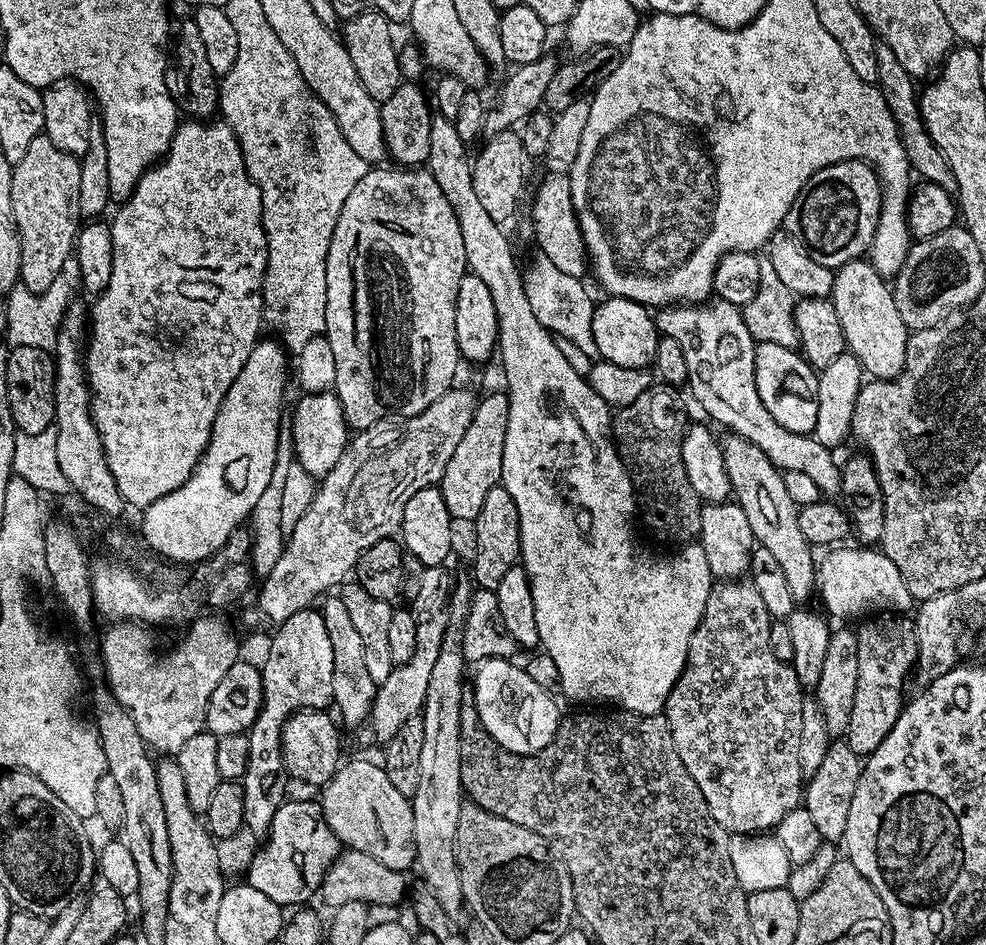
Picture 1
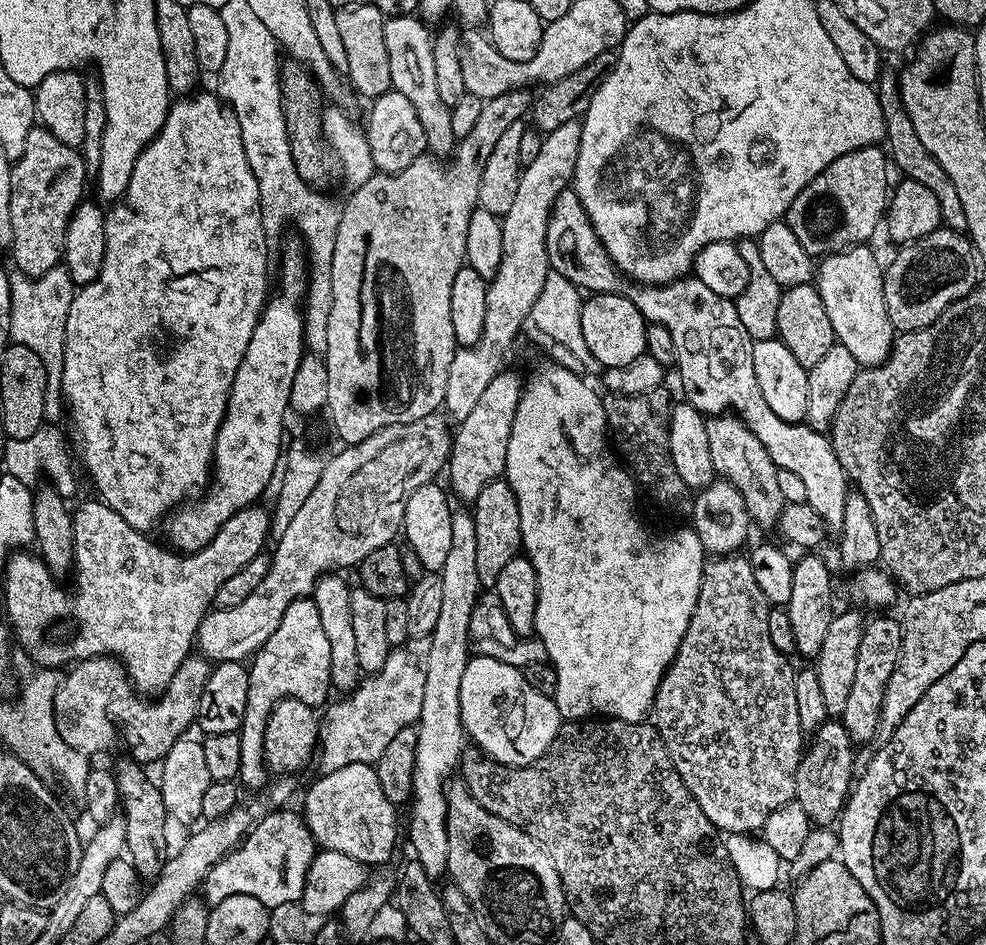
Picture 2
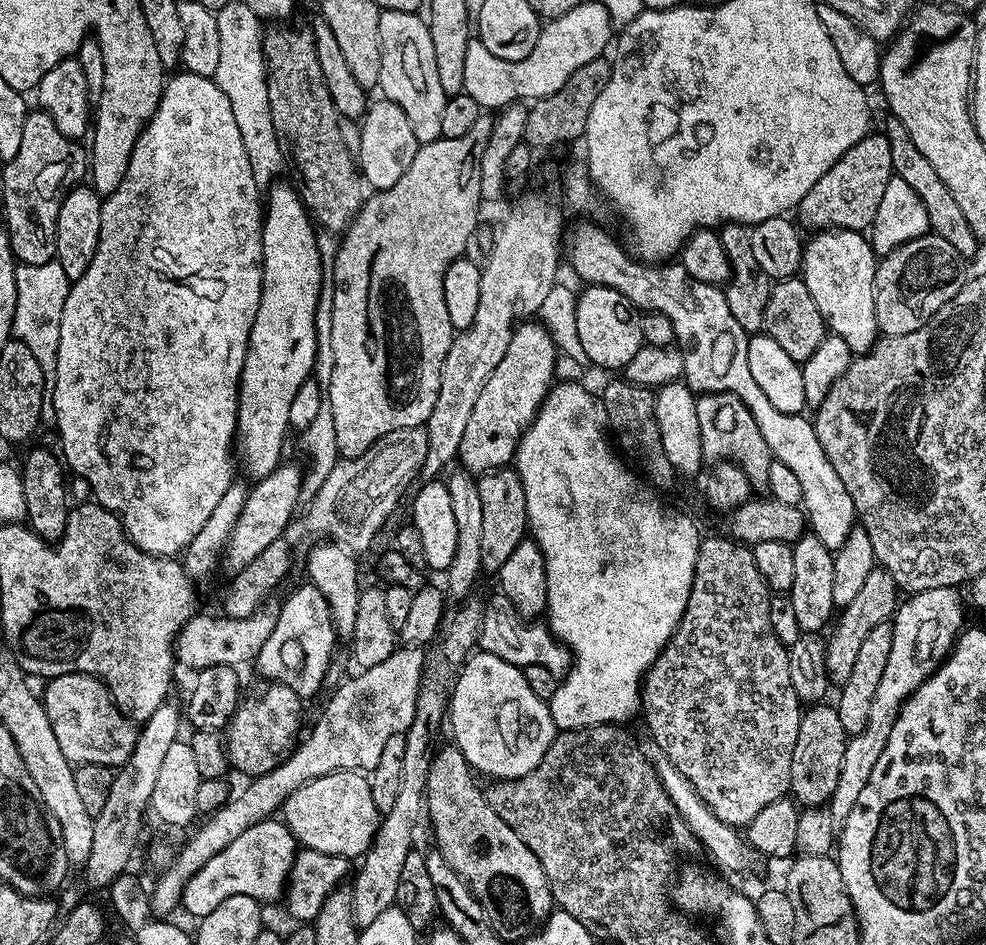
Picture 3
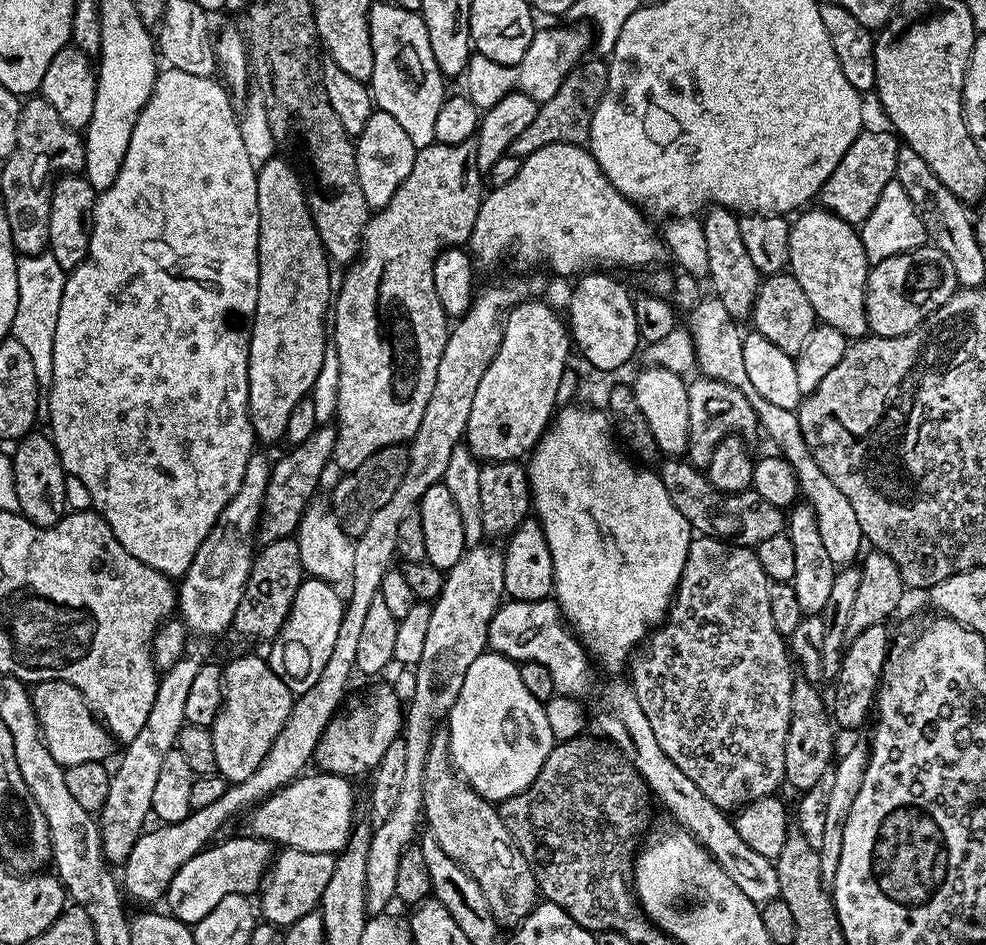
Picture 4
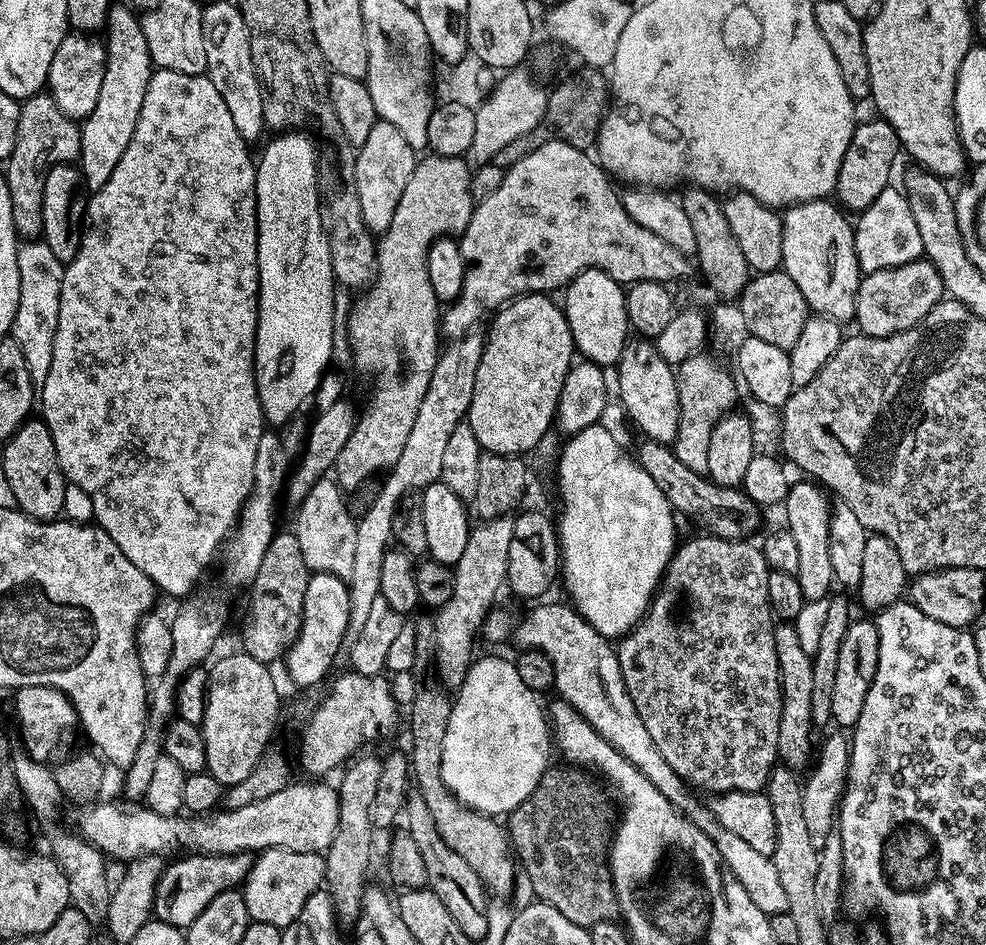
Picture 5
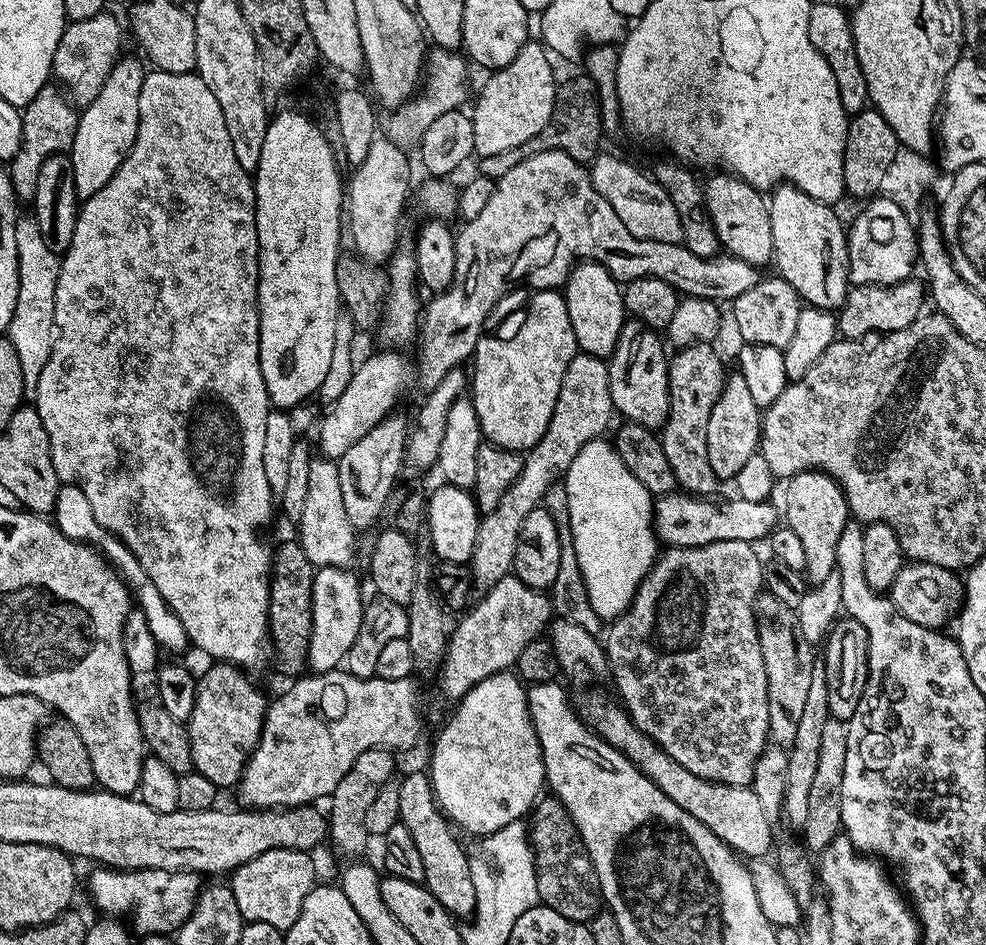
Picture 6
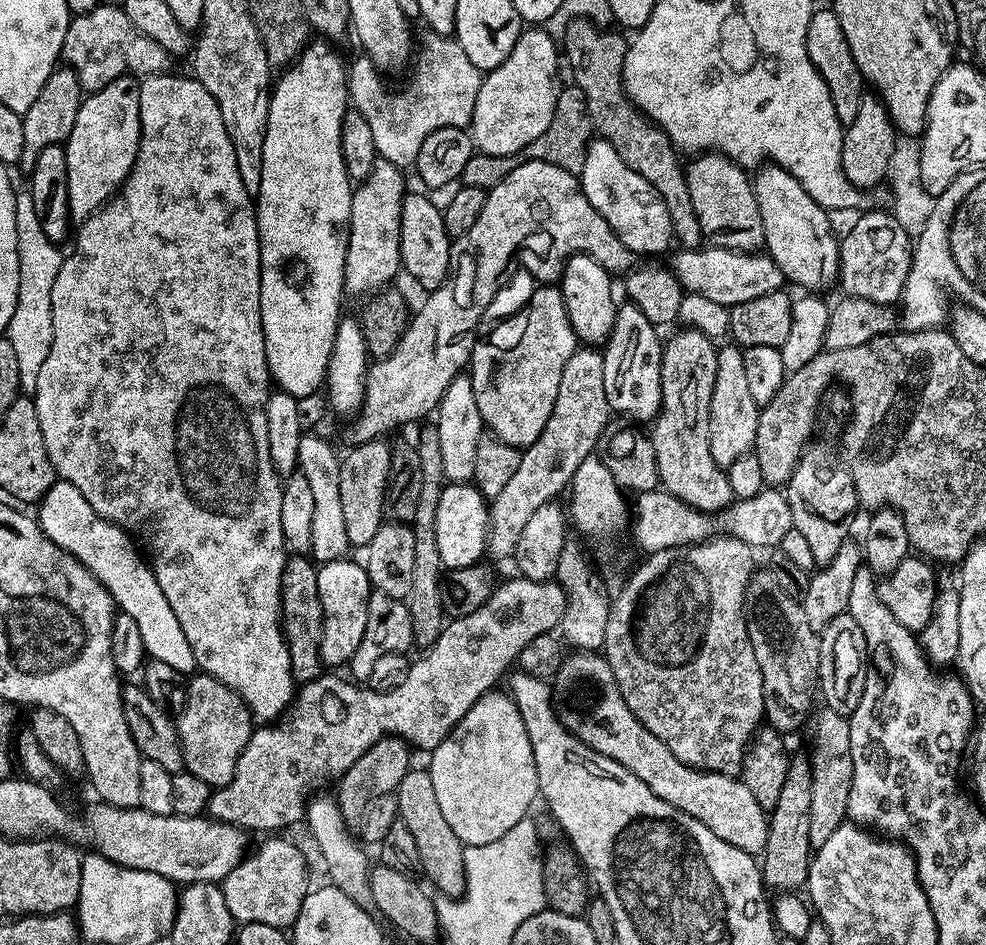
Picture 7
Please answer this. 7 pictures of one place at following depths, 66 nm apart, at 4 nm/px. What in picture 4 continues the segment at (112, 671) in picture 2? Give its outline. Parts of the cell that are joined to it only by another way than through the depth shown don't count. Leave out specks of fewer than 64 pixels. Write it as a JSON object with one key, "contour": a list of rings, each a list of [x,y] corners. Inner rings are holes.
{"contour":[[[42,680],[31,689],[32,705],[40,723],[40,735],[56,762],[64,769],[82,762],[104,762],[112,752],[113,737],[70,682]]]}

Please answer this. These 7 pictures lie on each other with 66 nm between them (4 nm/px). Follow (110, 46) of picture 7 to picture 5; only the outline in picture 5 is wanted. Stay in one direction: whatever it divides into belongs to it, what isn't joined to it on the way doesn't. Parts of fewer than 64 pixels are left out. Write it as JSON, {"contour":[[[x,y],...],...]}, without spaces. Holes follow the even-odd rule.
{"contour":[[[69,31],[61,36],[58,50],[52,52],[48,63],[48,82],[46,91],[58,102],[58,110],[71,120],[83,122],[98,106],[98,94],[102,94],[104,63],[108,60],[108,49],[103,39],[92,34]]]}

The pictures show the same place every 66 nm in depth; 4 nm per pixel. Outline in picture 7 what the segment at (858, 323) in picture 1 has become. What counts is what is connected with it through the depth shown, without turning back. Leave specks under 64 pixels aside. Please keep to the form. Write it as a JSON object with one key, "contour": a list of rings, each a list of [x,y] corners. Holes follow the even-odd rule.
{"contour":[[[764,168],[754,176],[754,187],[764,227],[764,248],[780,268],[785,281],[793,280],[804,290],[820,290],[840,274],[840,240],[832,233],[825,205],[814,202],[810,194],[785,168]]]}

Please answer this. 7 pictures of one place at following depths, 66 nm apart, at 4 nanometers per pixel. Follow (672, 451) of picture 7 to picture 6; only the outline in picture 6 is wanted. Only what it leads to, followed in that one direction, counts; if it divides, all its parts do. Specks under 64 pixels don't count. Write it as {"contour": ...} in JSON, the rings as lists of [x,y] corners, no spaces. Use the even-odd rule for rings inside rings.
{"contour":[[[696,343],[679,349],[677,356],[671,357],[668,370],[669,414],[662,428],[667,436],[672,436],[672,432],[684,436],[684,428],[688,428],[688,432],[700,432],[704,420],[710,422],[709,411],[716,405],[726,383],[726,371],[713,348],[709,343]]]}

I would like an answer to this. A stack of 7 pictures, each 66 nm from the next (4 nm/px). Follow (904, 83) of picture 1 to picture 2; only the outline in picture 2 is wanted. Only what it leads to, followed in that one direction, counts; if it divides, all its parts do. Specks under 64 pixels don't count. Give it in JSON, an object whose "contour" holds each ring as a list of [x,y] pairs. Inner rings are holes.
{"contour":[[[888,70],[881,71],[878,83],[875,85],[876,97],[882,106],[882,118],[884,119],[884,140],[886,141],[886,152],[891,163],[907,179],[914,182],[922,182],[934,194],[938,202],[938,210],[943,227],[952,228],[955,232],[964,232],[966,229],[966,210],[962,210],[962,202],[958,198],[958,190],[954,190],[954,182],[950,182],[950,174],[938,166],[934,154],[922,146],[918,134],[914,131],[914,122],[910,122],[910,114],[906,114],[904,103],[900,97],[900,86],[897,73]]]}

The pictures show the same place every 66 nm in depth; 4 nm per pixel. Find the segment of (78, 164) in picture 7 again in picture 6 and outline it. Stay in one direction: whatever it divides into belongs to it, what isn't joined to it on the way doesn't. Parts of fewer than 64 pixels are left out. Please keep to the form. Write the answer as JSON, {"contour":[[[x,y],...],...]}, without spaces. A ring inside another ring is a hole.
{"contour":[[[125,55],[106,78],[106,86],[102,86],[98,98],[79,113],[70,155],[76,195],[81,201],[98,194],[128,157],[138,134],[138,94],[142,94],[145,75],[145,69],[140,69],[139,62]]]}

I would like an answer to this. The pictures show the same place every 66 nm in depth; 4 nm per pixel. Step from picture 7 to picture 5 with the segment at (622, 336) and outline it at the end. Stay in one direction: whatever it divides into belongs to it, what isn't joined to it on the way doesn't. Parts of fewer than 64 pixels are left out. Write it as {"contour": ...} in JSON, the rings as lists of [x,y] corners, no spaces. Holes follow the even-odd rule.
{"contour":[[[648,338],[633,339],[624,347],[624,353],[618,365],[620,371],[620,400],[628,411],[629,418],[646,434],[649,441],[664,445],[673,443],[679,426],[679,386],[677,373],[673,365],[668,364],[656,352],[655,343]]]}

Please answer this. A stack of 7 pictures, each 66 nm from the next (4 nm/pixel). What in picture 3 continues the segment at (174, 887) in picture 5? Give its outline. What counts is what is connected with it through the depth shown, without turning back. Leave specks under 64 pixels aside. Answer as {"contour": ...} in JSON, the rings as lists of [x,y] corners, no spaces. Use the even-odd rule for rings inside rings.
{"contour":[[[273,818],[258,822],[258,826],[250,826],[226,846],[226,850],[218,850],[202,870],[190,878],[184,887],[183,911],[188,911],[193,918],[210,914],[226,898],[245,896],[261,902],[276,900],[285,895],[288,875],[292,872],[292,863],[296,861],[298,845],[294,834],[284,825],[283,819]]]}

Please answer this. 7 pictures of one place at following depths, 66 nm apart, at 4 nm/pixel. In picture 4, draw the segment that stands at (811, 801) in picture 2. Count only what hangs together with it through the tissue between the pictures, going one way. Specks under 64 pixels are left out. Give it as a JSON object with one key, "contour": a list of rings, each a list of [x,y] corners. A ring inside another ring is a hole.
{"contour":[[[803,678],[793,679],[790,694],[790,730],[786,734],[785,781],[803,794],[812,788],[822,774],[830,771],[834,764],[832,756],[833,717],[829,705],[820,697],[819,687]],[[832,727],[832,728],[831,728]]]}

